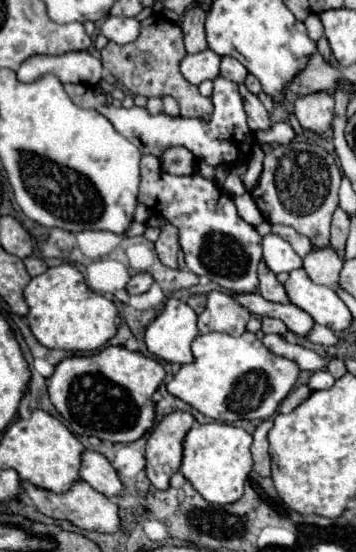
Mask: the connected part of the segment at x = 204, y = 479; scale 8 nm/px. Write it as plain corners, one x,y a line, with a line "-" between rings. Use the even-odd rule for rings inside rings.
193,424
185,438
185,452
181,462
183,476
193,488
211,504
233,504
243,496
243,486
253,470
253,458
249,452
253,438
243,428
233,424

